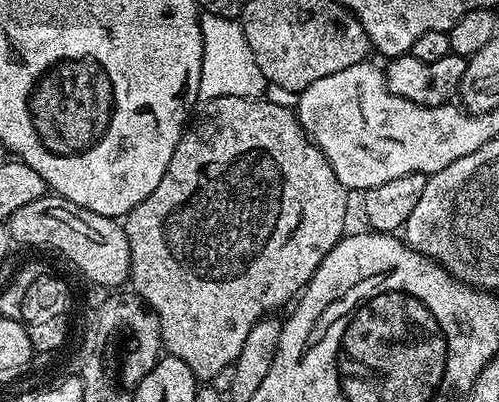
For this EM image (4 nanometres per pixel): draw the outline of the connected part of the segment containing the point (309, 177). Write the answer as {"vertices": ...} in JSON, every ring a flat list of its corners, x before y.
{"vertices":[[217,97,205,102,201,109,202,114,195,121,193,118,183,132,180,143,168,163,168,171,164,171,164,179,160,179,156,191,152,191,148,199,144,199,132,212,126,214,124,228,130,248,128,281,133,292,137,293,158,317,163,350,169,356,184,359,184,363,188,363,199,382,210,383,224,367,234,364,234,360,240,355,240,347,244,347,244,339,248,339,248,331,252,331,252,327,256,327,256,323,263,317,278,311,274,309,280,308,281,305,289,306,312,279,324,255,328,255,328,251,332,251,332,247,336,247,336,243,342,240,347,232,348,190,340,183,340,179,336,179,336,171,332,171,321,149,306,136,294,109,252,97]]}

